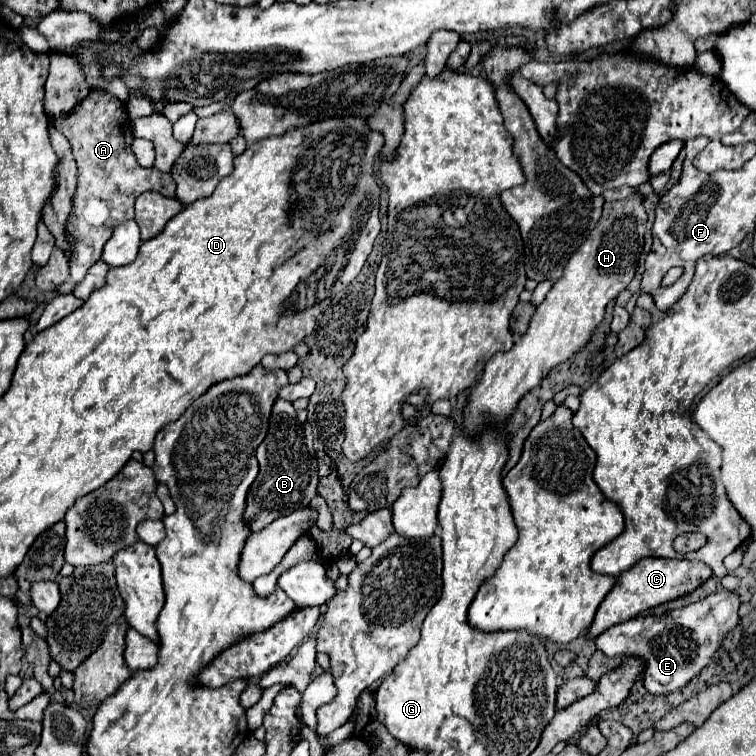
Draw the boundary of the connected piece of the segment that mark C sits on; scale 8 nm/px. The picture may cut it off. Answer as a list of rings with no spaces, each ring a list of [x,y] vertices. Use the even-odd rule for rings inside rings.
[[[646,557],[616,579],[616,585],[612,587],[610,595],[604,599],[604,603],[600,603],[600,607],[596,611],[596,617],[594,617],[590,631],[588,631],[588,637],[596,639],[612,625],[624,623],[640,613],[646,613],[648,609],[654,609],[658,605],[664,605],[664,603],[674,601],[678,597],[684,597],[686,593],[692,593],[702,583],[706,583],[710,577],[712,577],[710,567],[706,567],[704,563],[698,563],[698,561]]]

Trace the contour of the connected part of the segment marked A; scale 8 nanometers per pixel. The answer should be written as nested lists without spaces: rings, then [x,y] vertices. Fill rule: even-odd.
[[[90,91],[90,95],[66,117],[58,119],[54,127],[68,137],[78,163],[78,191],[74,195],[74,215],[70,217],[68,239],[76,249],[70,259],[70,279],[58,289],[60,293],[72,293],[72,289],[86,277],[88,269],[102,259],[102,249],[112,237],[116,225],[134,219],[134,201],[144,191],[156,191],[166,197],[174,197],[176,183],[170,175],[156,169],[144,169],[136,163],[130,151],[132,123],[124,111],[124,105],[106,95],[104,91]]]

